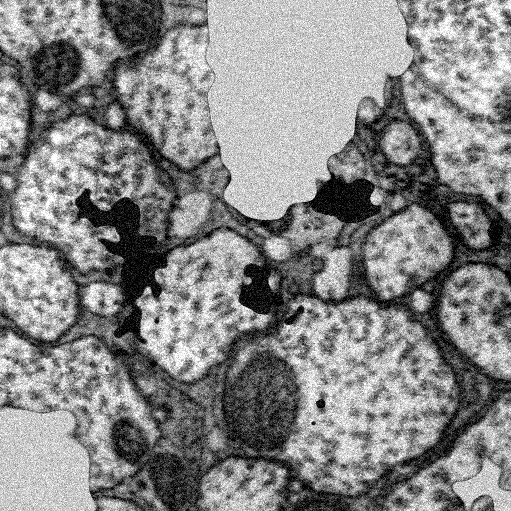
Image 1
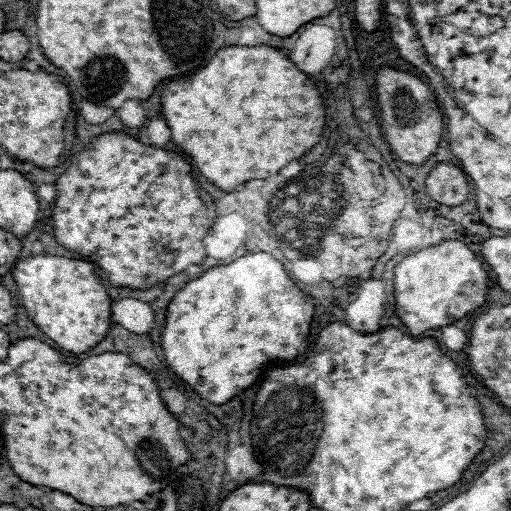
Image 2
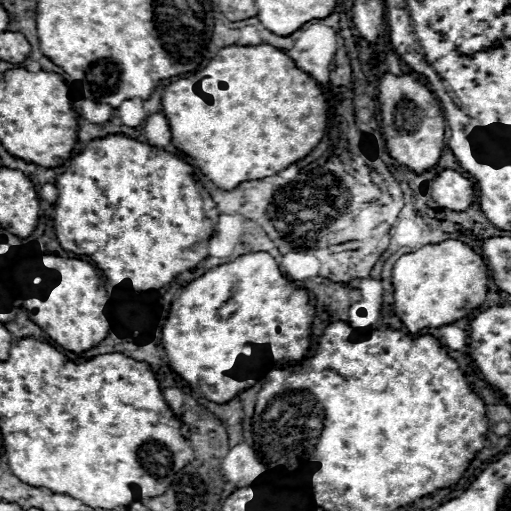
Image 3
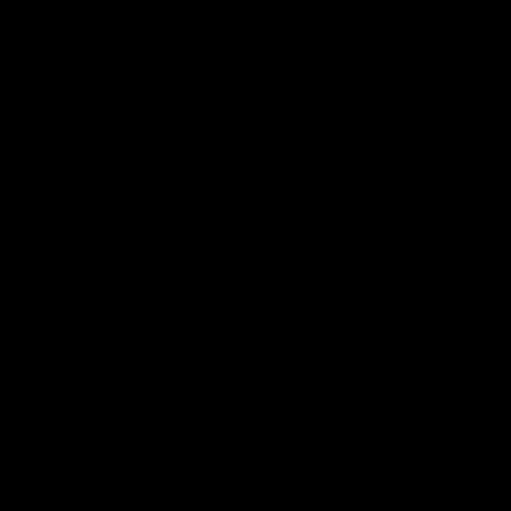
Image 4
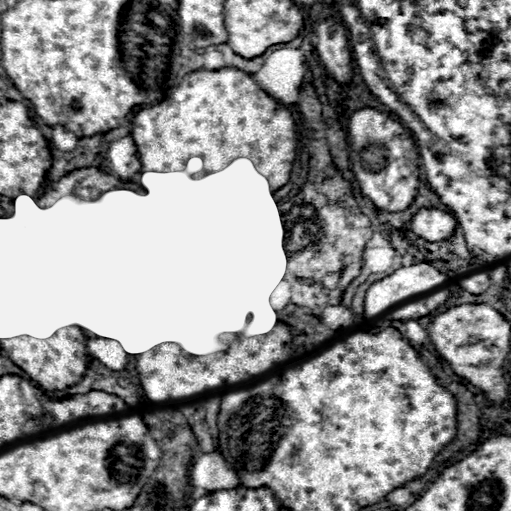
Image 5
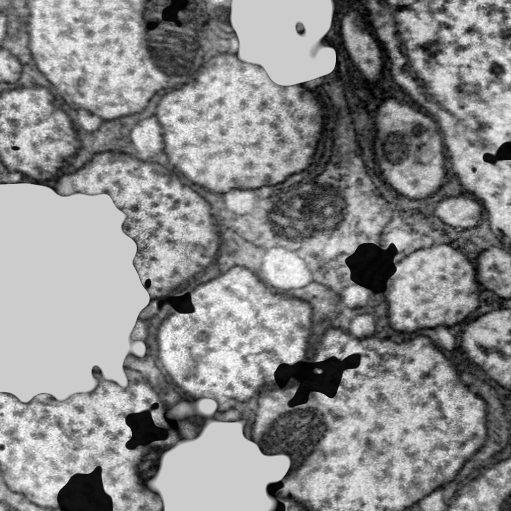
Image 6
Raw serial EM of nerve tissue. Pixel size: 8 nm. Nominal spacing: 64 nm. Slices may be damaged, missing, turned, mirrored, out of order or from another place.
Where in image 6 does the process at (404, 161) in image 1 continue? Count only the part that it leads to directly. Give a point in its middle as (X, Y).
(459, 213)

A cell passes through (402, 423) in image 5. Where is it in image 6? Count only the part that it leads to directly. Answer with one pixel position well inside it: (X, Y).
(375, 425)

